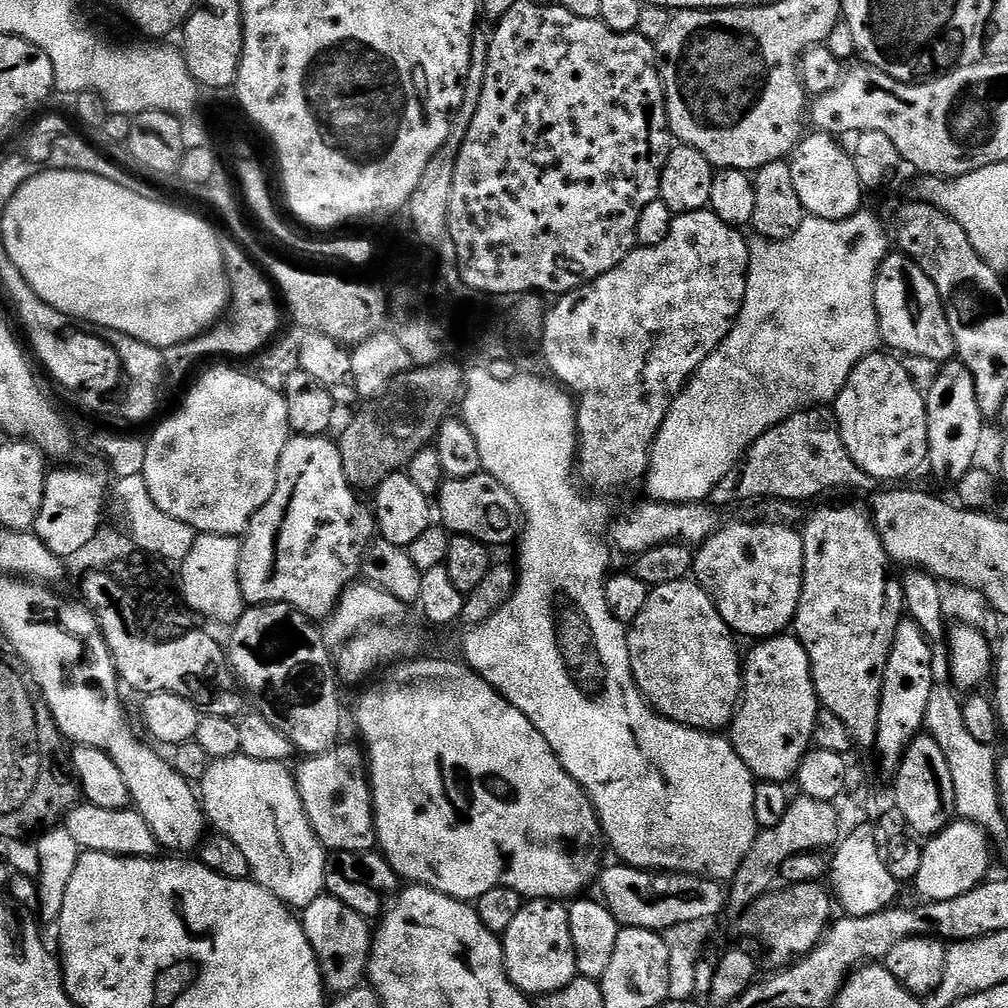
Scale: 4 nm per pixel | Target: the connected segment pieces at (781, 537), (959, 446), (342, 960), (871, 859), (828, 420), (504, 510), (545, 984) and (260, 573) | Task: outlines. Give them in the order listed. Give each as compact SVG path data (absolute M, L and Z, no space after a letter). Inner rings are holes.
M734 520L732 522L725 521L719 528L717 528L715 534L710 539L705 540L701 545L697 547L695 554L693 555L693 577L696 582L703 586L708 593L711 594L712 600L716 604L716 608L719 613L722 614L722 618L727 622L729 628L733 633L740 635L741 637L750 636L753 640L767 639L769 636L779 635L783 633L788 627L795 621L797 604L800 601L800 590L804 582L804 540L803 535L793 527L785 524L769 524L767 522L740 522Z
M955 358L939 369L940 373L926 388L928 401L927 471L932 471L944 484L956 486L972 467L977 441L986 427L986 413L978 406L974 378L960 359Z
M321 894L302 909L302 923L316 955L325 989L332 994L343 994L361 987L366 980L366 961L374 935L366 917L358 914L358 910L350 910L346 902Z
M868 821L852 832L843 835L833 849L829 861L830 890L837 907L852 917L870 917L891 907L897 896L892 893L892 884L897 881L884 863L881 849L878 850L877 827Z
M813 406L801 409L784 419L778 426L772 427L760 435L747 449L743 457L736 463L718 485L711 491L708 502L711 506L722 510L724 506L738 504L746 500L804 500L820 495L832 488L856 488L867 494L879 491L880 482L869 476L850 458L849 451L842 442L840 427L837 426L835 413L824 406Z
M481 474L470 478L448 478L438 493L438 520L449 533L469 536L478 542L495 546L508 544L518 534L516 500L494 477ZM441 520L441 521L440 521Z
M528 900L521 903L514 922L502 934L504 945L504 968L508 972L508 980L521 992L532 998L543 998L550 992L557 992L576 979L576 959L574 958L574 942L570 938L570 918L568 909L558 900Z
M289 435L286 446L282 450L282 458L278 458L278 466L276 467L276 481L274 482L274 494L270 494L270 498L266 502L266 506L262 506L248 523L248 529L242 534L242 539L238 544L238 559L236 561L236 583L238 592L241 597L248 599L249 605L254 604L285 604L294 610L298 610L309 620L313 622L323 621L332 609L335 608L340 595L344 593L344 589L353 583L361 575L361 561L364 559L364 553L372 544L374 537L377 535L376 518L371 507L368 508L359 500L357 489L349 484L344 471L342 470L342 460L340 458L340 450L335 439L328 440L327 435L323 436L298 436Z

